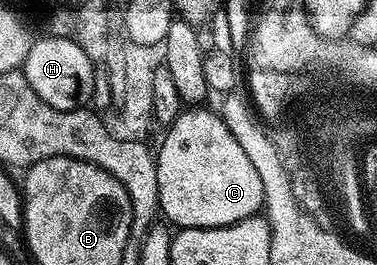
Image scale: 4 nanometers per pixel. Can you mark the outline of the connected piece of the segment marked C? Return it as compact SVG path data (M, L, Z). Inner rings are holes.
M185 108L182 109L174 122L164 131L165 139L161 142L161 147L156 147L155 161L157 164L157 191L159 192L159 210L162 215L166 214L171 221L174 222L174 227L177 228L212 228L214 226L233 226L236 222L242 222L244 218L252 218L265 205L265 193L263 192L263 180L259 180L259 172L255 172L254 165L250 160L247 160L247 155L239 146L235 136L231 136L220 113L209 110L201 110L205 108Z

